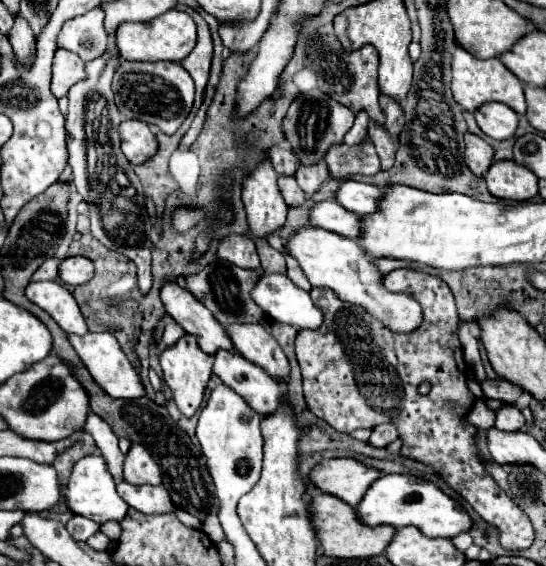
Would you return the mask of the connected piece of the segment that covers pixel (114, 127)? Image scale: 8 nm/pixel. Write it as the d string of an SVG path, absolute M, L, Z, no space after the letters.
M105 52L97 60L85 64L87 78L69 90L69 110L65 120L69 166L73 170L73 186L87 200L91 212L91 232L109 250L131 258L137 264L139 288L143 294L151 288L151 218L145 208L143 186L121 152L119 124L121 114L113 102L111 80L121 56Z

